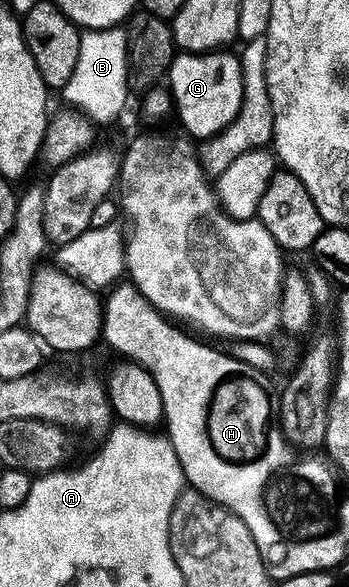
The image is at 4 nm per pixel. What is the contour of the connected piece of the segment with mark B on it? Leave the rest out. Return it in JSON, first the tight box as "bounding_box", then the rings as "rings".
{"bounding_box":[63,27,131,124],"rings":[[[121,27],[109,31],[85,31],[81,37],[79,66],[63,92],[68,106],[93,120],[94,124],[113,123],[131,100],[129,89],[129,37]]]}

